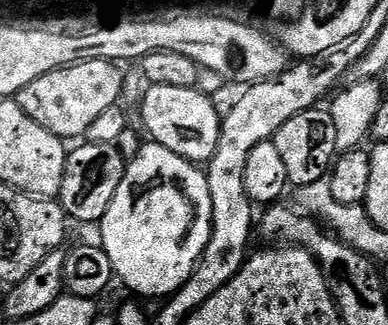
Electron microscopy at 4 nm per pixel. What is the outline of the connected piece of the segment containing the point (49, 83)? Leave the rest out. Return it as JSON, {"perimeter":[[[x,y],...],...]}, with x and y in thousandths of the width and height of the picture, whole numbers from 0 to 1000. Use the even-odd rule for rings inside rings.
{"perimeter":[[[229,178],[224,191],[196,191],[186,203],[162,203],[157,215],[131,215],[119,234],[88,246],[46,292],[46,311],[67,357],[77,357],[108,394],[139,406],[139,418],[168,431],[214,428],[227,409],[232,382],[273,345],[273,332],[302,323],[312,311],[309,286],[320,277],[320,240],[309,231],[312,206],[296,191],[276,191],[268,178]]]}

